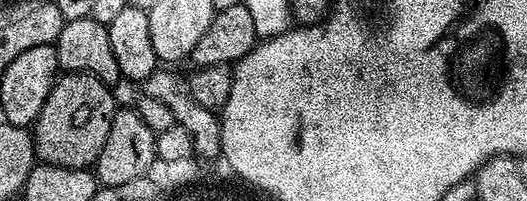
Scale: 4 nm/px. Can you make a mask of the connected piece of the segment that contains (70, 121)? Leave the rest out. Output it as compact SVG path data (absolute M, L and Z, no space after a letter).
M67 73L60 76L49 91L49 99L45 99L45 107L41 107L39 118L33 126L33 140L38 160L66 169L85 169L94 166L95 160L101 155L101 147L105 147L105 139L109 139L109 127L115 118L117 102L111 93L114 92L104 81L98 81L88 73Z

